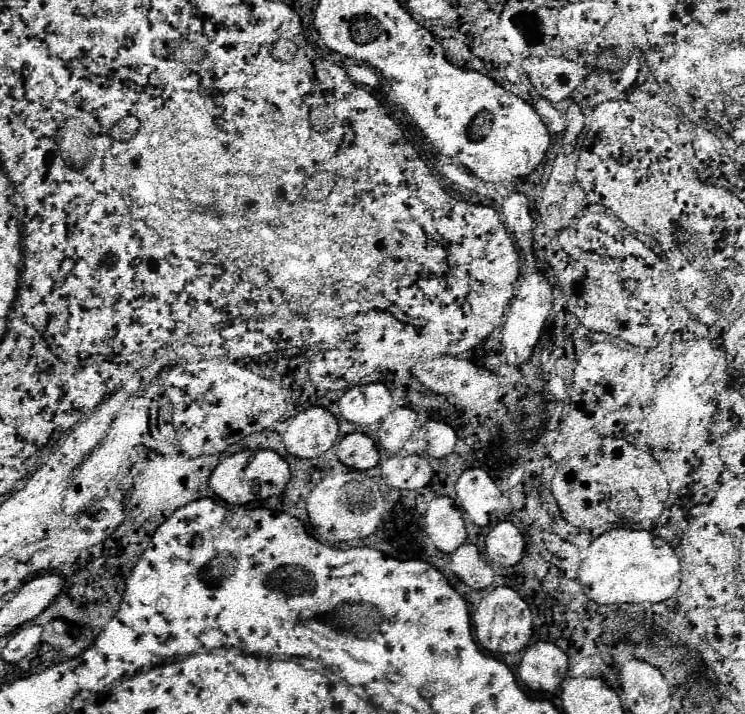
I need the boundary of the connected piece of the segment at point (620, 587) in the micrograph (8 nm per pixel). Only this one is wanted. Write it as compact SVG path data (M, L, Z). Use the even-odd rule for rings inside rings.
M611 528L599 538L591 542L587 548L587 556L581 562L579 568L579 582L585 590L585 596L597 604L641 604L641 602L663 602L671 598L681 582L681 572L679 572L679 556L677 552L665 544L665 548L655 544L655 536L647 530L629 530L629 528Z

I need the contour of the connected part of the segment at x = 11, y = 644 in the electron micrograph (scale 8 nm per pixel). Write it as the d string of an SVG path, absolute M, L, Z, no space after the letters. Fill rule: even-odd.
M27 624L27 626L23 626L23 630L17 630L9 638L7 646L1 652L1 658L11 664L19 662L37 646L37 642L41 642L41 626Z

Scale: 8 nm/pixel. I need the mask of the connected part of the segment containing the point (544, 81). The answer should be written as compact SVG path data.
M531 56L523 62L523 70L529 74L535 90L551 102L563 100L581 84L579 68L561 56Z

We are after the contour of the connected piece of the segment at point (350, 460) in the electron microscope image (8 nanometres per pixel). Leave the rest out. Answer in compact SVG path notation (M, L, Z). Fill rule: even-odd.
M361 432L347 434L337 446L337 458L355 470L369 470L379 463L379 451L371 437Z

